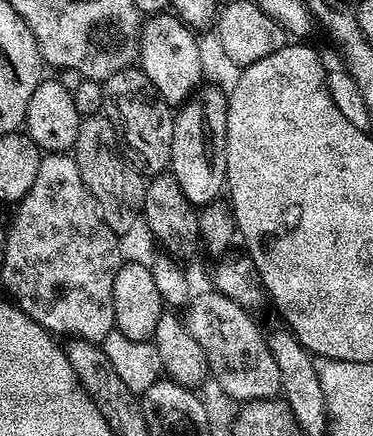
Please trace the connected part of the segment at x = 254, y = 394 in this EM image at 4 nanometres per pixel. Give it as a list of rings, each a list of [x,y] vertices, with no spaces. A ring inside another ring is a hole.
[[[208,289],[199,303],[187,303],[181,315],[189,334],[195,338],[197,345],[201,345],[201,349],[205,349],[210,378],[236,401],[276,398],[282,385],[281,372],[270,352],[268,336],[263,335],[251,315],[254,314],[248,308],[237,305],[237,301],[214,289]]]

